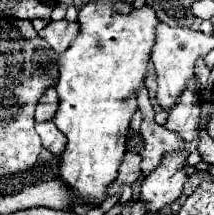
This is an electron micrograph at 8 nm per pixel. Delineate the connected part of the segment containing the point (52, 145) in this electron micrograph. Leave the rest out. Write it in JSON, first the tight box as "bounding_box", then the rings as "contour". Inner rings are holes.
{"bounding_box":[36,120,66,156],"contour":[[[52,120],[36,124],[36,132],[40,134],[42,146],[48,152],[52,152],[54,156],[60,156],[64,152],[64,148],[66,148],[66,136],[56,128],[56,124]]]}

